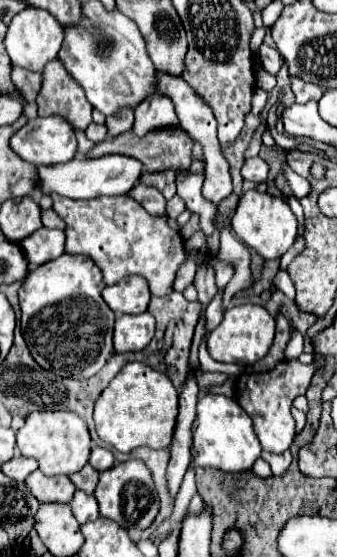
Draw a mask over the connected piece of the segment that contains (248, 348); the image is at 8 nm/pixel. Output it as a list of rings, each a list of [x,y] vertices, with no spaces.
[[[241,304],[229,308],[223,314],[221,324],[207,336],[207,348],[211,358],[217,362],[235,362],[235,364],[249,366],[267,354],[269,346],[273,344],[273,334],[275,334],[275,320],[263,306]]]

